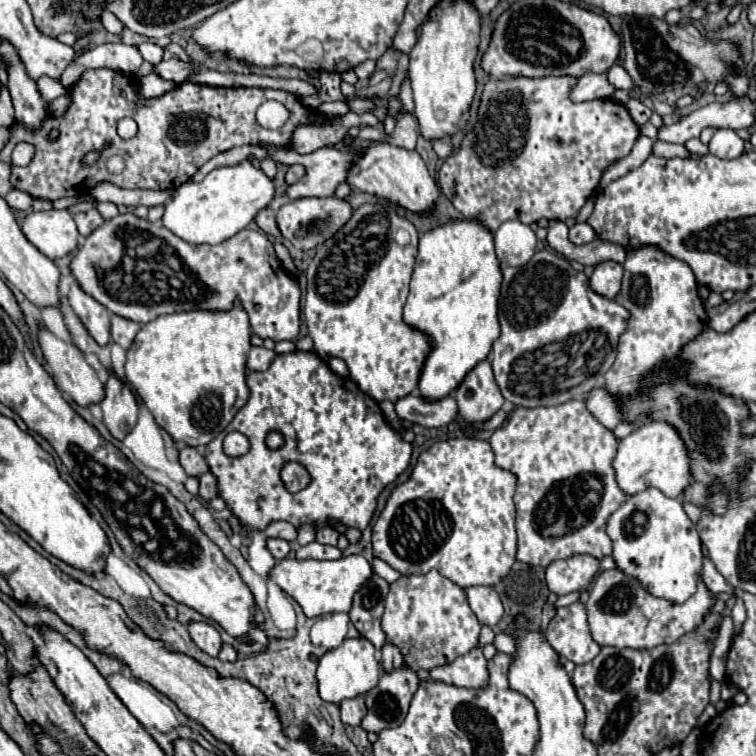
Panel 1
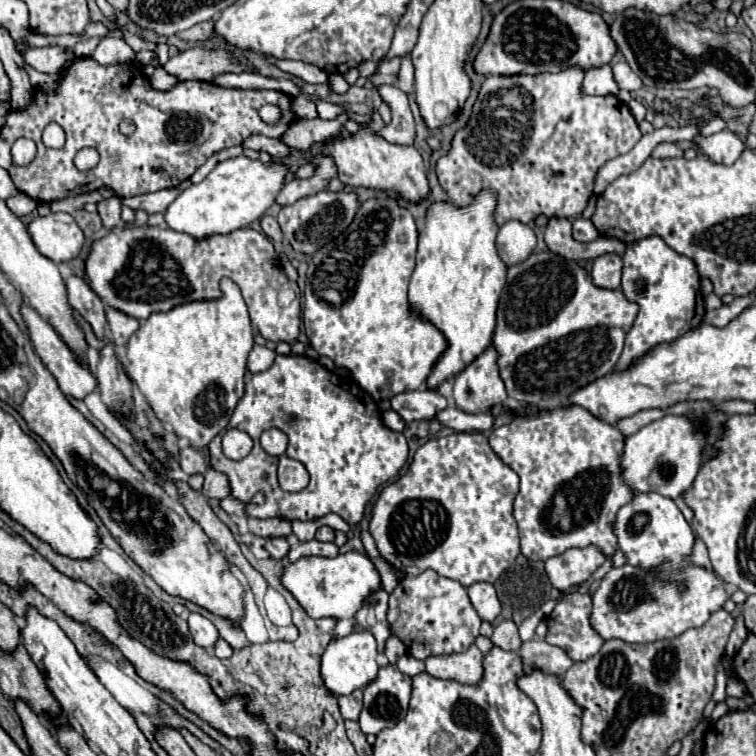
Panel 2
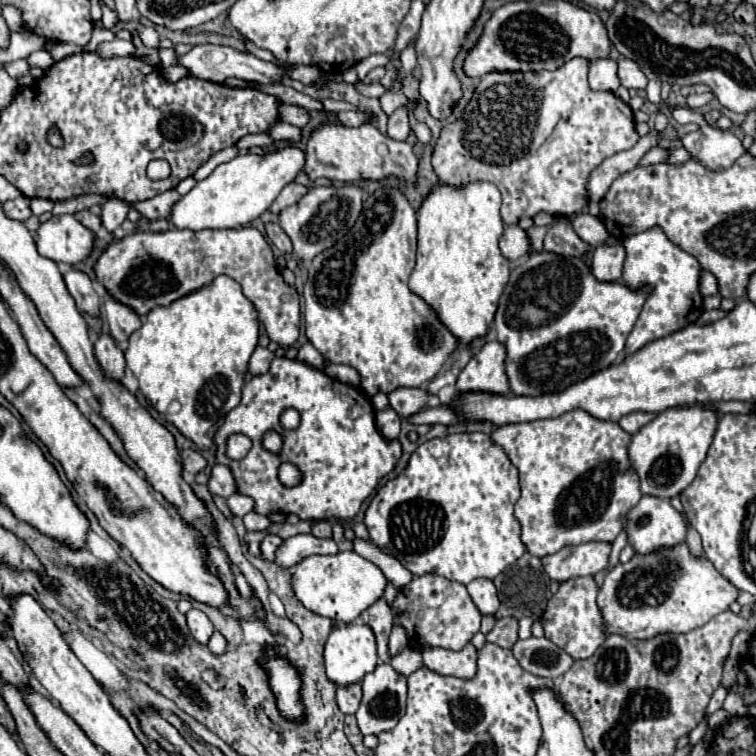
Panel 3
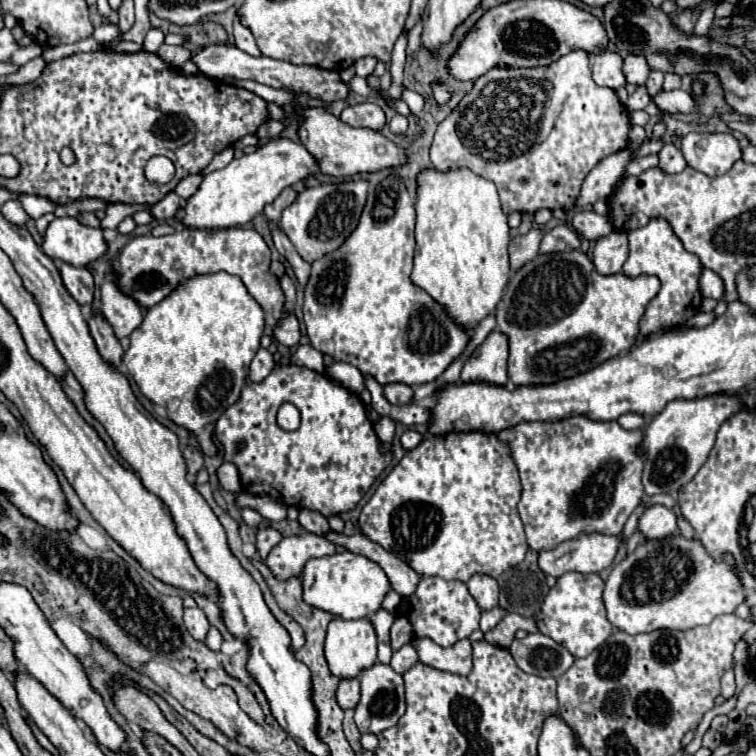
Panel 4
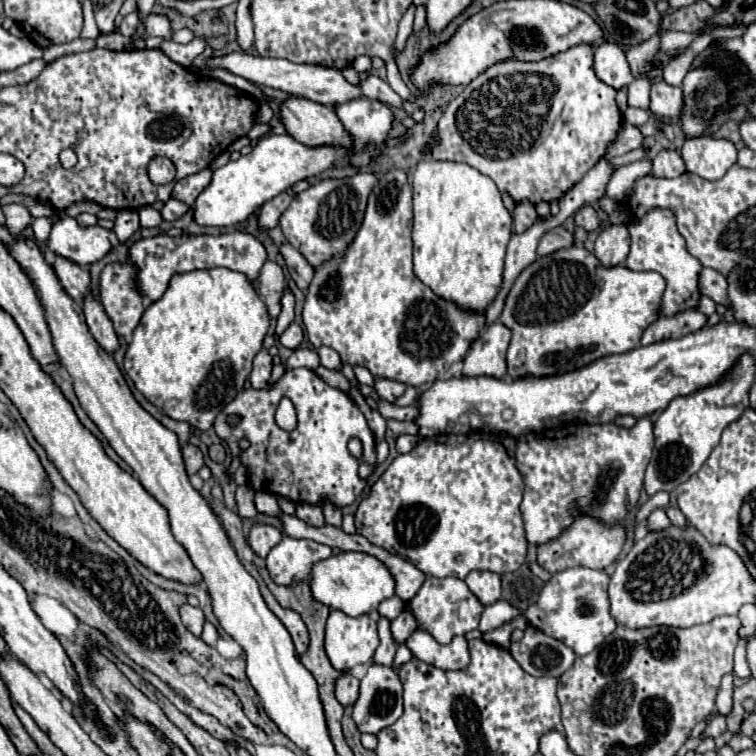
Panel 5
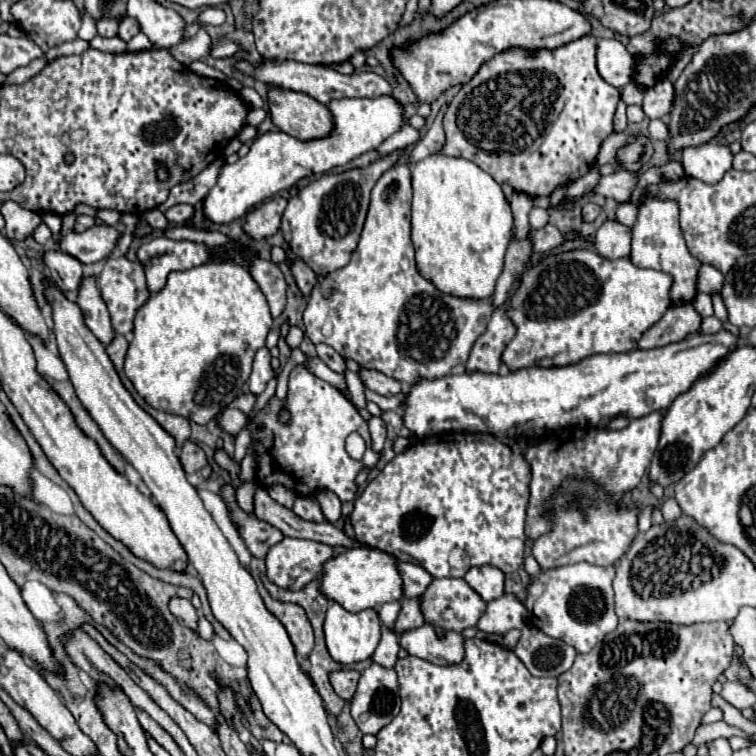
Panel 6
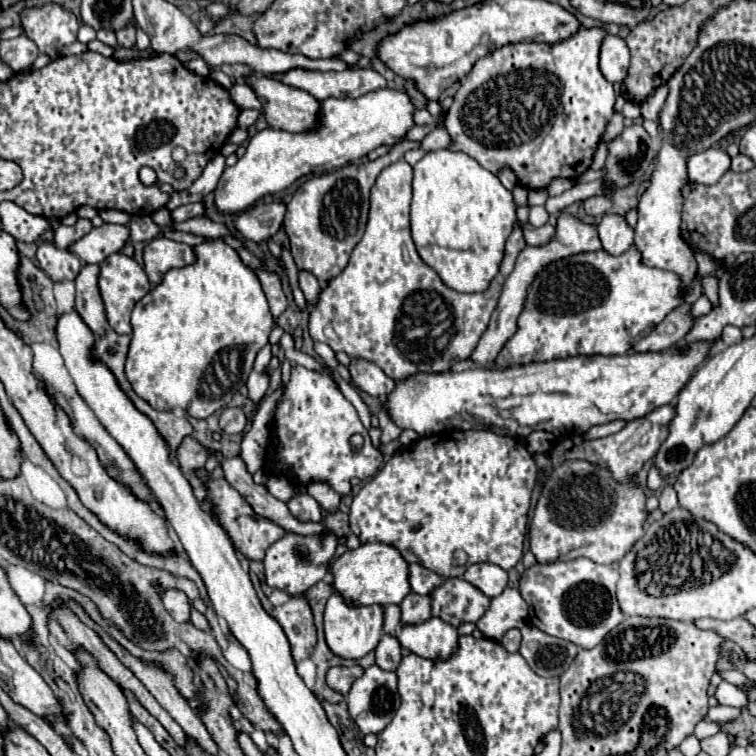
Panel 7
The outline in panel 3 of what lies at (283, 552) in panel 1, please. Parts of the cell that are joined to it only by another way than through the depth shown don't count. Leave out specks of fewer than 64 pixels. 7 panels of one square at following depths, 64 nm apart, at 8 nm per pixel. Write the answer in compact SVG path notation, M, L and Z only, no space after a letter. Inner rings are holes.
M266 534L260 542L260 550L262 550L262 558L264 560L274 560L274 552L276 548L282 544L282 538L276 534Z

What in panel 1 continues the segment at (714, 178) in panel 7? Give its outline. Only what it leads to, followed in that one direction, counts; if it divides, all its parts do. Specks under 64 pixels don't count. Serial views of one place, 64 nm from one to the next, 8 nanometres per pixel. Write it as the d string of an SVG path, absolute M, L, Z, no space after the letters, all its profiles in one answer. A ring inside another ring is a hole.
M720 128L708 142L712 156L722 160L734 160L744 152L744 140L730 128Z

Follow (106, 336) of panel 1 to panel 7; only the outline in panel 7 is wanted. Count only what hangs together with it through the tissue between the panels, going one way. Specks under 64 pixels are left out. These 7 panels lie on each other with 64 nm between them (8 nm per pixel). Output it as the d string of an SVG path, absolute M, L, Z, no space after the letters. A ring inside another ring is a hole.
M40 242L36 250L36 264L54 280L60 282L64 278L74 280L82 268L82 262L70 250L60 250L52 242Z

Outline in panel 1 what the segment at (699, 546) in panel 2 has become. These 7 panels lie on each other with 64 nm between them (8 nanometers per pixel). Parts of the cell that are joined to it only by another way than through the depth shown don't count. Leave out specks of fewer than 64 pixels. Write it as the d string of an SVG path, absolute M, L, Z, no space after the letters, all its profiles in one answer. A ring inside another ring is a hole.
M704 556L702 560L702 576L706 580L706 586L714 592L714 594L722 594L722 592L732 592L732 588L728 586L728 582L720 576L720 572L714 568L712 560L708 556Z

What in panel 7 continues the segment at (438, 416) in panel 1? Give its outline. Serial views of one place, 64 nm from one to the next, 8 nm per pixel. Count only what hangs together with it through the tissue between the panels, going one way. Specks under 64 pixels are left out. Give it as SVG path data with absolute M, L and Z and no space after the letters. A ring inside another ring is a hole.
M352 358L348 364L348 372L352 382L362 388L364 392L368 392L370 396L386 396L394 390L396 382L392 378L388 378L376 364L372 364L370 360L360 360L360 358Z

